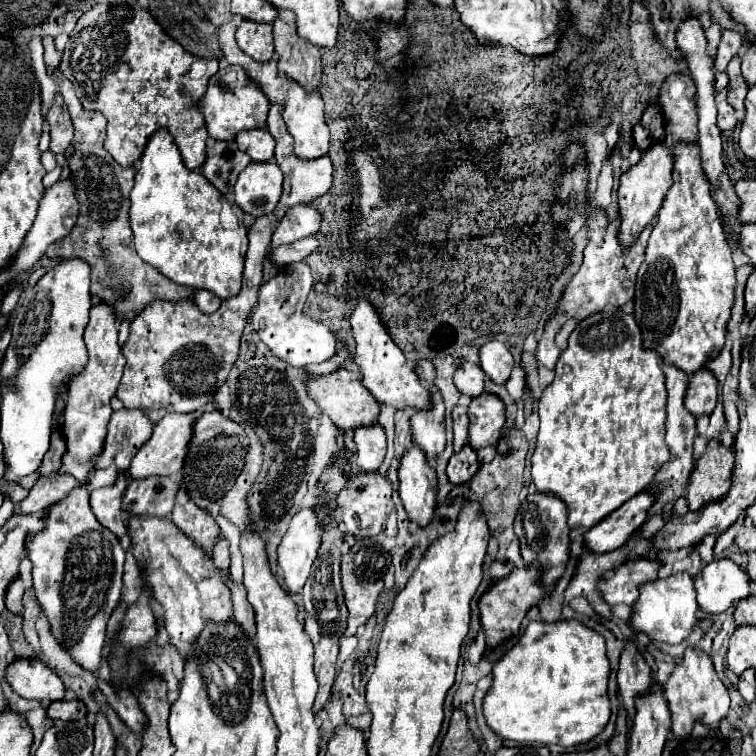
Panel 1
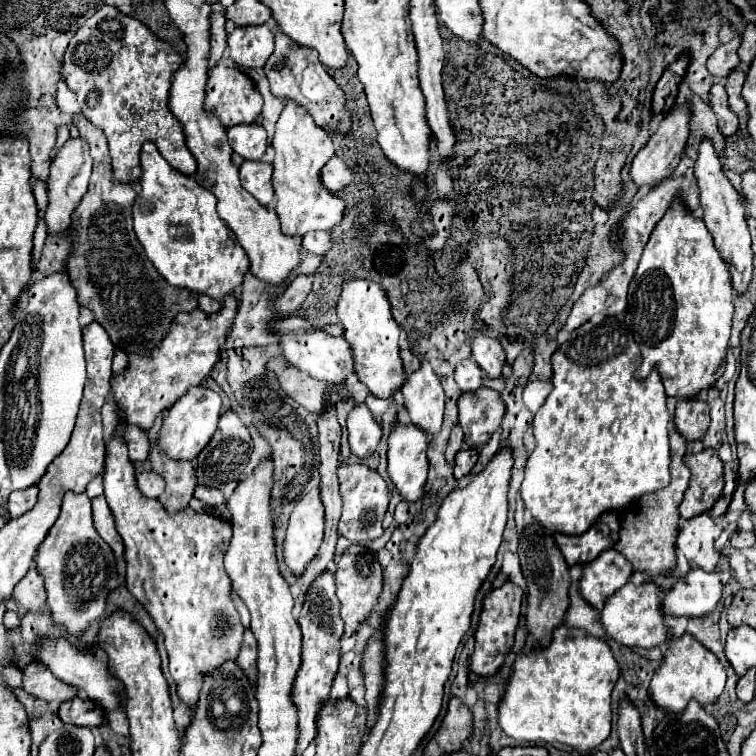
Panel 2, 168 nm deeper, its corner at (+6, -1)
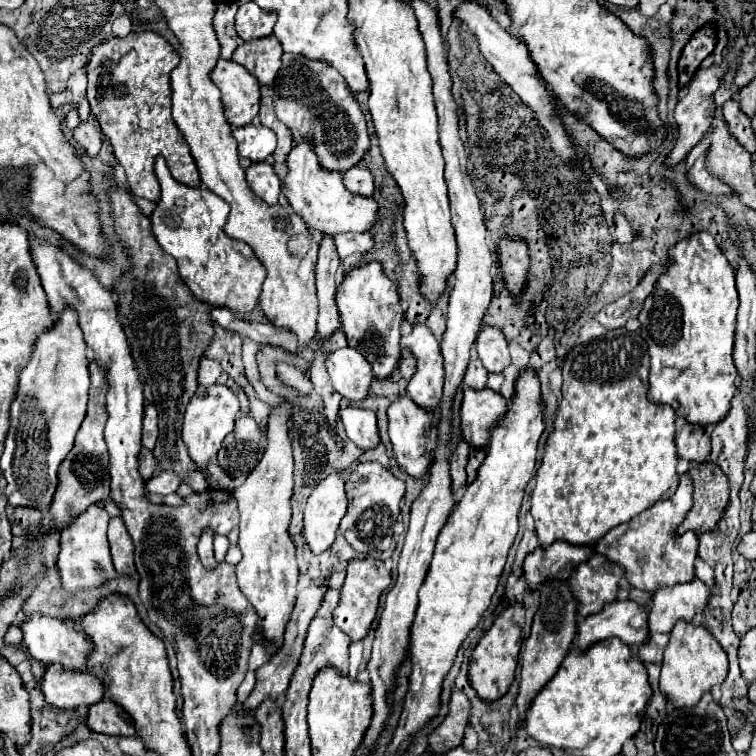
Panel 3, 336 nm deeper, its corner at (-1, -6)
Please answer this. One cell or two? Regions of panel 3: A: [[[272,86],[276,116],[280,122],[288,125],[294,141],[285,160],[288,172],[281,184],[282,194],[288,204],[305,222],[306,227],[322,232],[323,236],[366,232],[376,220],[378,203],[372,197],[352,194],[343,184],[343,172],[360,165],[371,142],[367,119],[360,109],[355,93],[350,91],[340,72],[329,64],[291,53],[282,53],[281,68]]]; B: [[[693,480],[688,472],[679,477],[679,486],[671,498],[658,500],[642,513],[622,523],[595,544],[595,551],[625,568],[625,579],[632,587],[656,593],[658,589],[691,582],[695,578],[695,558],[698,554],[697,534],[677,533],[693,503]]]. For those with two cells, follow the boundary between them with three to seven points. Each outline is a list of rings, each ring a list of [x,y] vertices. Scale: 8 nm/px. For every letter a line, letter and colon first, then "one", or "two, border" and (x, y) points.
A: two, border (294, 142), (309, 141), (314, 146), (318, 161), (327, 169), (336, 170), (342, 175)
B: one

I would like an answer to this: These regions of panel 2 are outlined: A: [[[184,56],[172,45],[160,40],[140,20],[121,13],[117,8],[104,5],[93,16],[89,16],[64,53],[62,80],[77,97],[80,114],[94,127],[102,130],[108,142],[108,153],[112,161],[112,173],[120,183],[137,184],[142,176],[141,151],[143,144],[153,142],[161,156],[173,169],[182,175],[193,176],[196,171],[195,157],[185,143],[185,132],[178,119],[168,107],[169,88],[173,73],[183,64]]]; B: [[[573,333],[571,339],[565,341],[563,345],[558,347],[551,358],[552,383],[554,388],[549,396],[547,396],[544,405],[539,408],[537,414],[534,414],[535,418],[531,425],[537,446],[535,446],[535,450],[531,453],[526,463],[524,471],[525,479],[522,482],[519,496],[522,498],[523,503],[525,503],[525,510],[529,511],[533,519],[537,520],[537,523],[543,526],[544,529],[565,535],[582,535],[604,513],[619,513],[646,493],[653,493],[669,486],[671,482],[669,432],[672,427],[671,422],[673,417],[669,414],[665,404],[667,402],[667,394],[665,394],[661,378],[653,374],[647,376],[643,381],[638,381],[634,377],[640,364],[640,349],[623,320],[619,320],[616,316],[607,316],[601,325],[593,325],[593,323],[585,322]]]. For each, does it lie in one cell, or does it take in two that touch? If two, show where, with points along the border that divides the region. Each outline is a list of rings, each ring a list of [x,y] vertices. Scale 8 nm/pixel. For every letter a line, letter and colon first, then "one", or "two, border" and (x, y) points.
A: one
B: one

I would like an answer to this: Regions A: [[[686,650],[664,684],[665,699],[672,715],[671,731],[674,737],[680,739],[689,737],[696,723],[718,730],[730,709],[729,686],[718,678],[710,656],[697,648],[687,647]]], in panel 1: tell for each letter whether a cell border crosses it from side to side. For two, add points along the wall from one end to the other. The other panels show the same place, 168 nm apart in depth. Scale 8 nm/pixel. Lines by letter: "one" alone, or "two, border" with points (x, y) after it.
A: one

